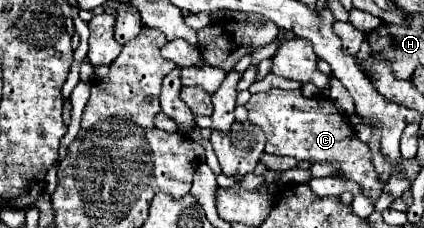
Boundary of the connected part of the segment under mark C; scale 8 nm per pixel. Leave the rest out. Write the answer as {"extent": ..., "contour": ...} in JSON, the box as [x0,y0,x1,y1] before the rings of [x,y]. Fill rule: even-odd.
{"extent":[245,88,385,200],"contour":[[[271,88],[267,92],[253,94],[245,108],[249,112],[249,122],[259,126],[267,136],[265,152],[275,156],[293,156],[295,160],[335,164],[337,166],[335,174],[359,184],[363,196],[371,200],[381,198],[385,182],[377,178],[377,170],[371,160],[371,150],[357,138],[353,128],[349,130],[347,116],[337,110],[331,98],[327,96],[305,98],[301,90]]]}

